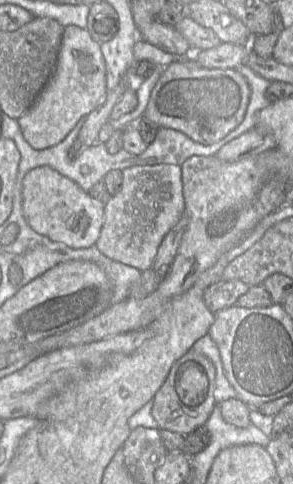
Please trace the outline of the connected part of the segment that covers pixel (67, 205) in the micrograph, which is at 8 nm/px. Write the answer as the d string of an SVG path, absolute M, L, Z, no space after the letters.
M50 166L28 171L22 182L22 210L29 226L49 239L71 248L88 248L99 238L105 205L93 199L77 183Z

